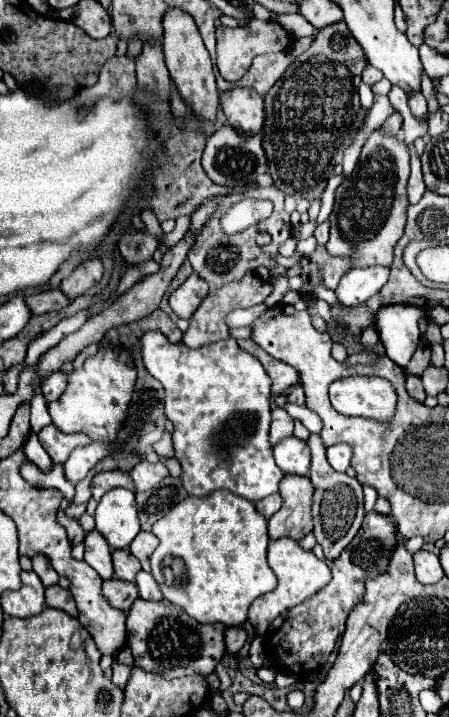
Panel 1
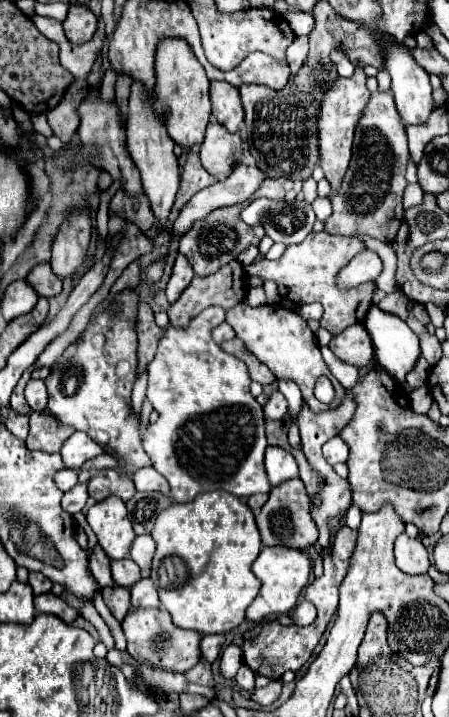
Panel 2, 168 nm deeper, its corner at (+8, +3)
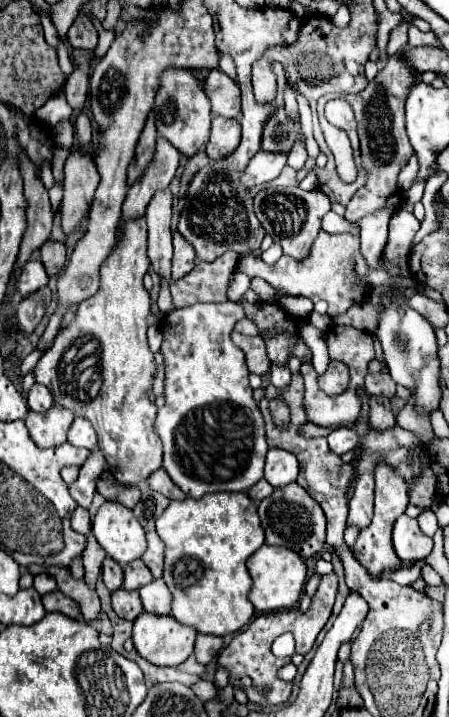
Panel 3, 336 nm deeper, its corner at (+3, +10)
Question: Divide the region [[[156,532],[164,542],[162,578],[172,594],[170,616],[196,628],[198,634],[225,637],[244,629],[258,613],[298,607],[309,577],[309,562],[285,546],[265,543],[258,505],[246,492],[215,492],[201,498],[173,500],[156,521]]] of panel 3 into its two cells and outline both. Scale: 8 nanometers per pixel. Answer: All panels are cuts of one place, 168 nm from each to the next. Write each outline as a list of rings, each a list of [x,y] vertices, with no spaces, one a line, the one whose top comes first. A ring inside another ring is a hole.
[[[215,492],[204,494],[201,498],[191,498],[186,496],[184,500],[173,500],[169,506],[165,508],[163,514],[156,521],[156,532],[164,542],[164,569],[162,578],[167,588],[169,588],[172,594],[171,611],[170,616],[174,616],[177,622],[196,628],[198,634],[206,634],[213,636],[225,637],[227,634],[234,634],[241,629],[244,629],[255,615],[256,610],[249,600],[249,593],[253,586],[253,577],[247,569],[247,559],[249,559],[259,547],[265,543],[265,533],[263,527],[261,527],[261,521],[258,515],[258,505],[253,502],[246,492]]]
[[[263,543],[252,556],[247,559],[247,569],[253,577],[253,586],[249,600],[256,613],[280,611],[298,607],[298,602],[304,593],[304,587],[309,577],[307,572],[309,562],[296,551],[285,549],[285,546],[274,546]]]

